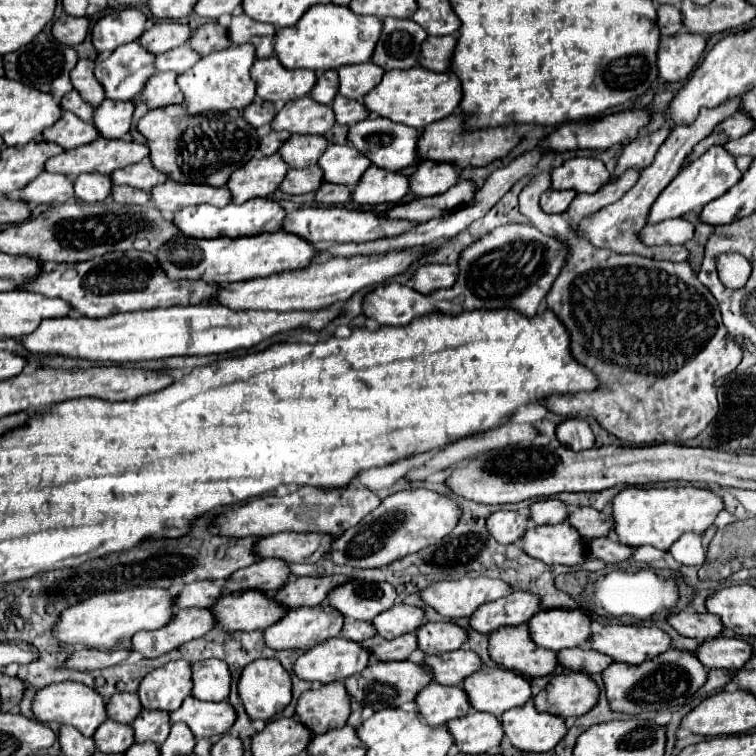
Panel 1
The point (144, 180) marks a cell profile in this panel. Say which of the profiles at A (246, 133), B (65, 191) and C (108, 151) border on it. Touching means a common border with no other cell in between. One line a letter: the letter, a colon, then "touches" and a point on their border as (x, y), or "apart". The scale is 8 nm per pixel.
A: touches (157, 169)
B: apart
C: touches (128, 165)

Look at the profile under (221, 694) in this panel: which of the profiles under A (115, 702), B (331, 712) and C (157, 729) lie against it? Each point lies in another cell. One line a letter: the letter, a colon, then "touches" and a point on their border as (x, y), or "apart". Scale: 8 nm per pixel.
A: apart
B: apart
C: apart

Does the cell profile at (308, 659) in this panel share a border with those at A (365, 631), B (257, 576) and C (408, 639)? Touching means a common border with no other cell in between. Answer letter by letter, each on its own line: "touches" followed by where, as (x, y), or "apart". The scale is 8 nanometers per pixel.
A: touches (349, 638)
B: apart
C: touches (367, 649)

